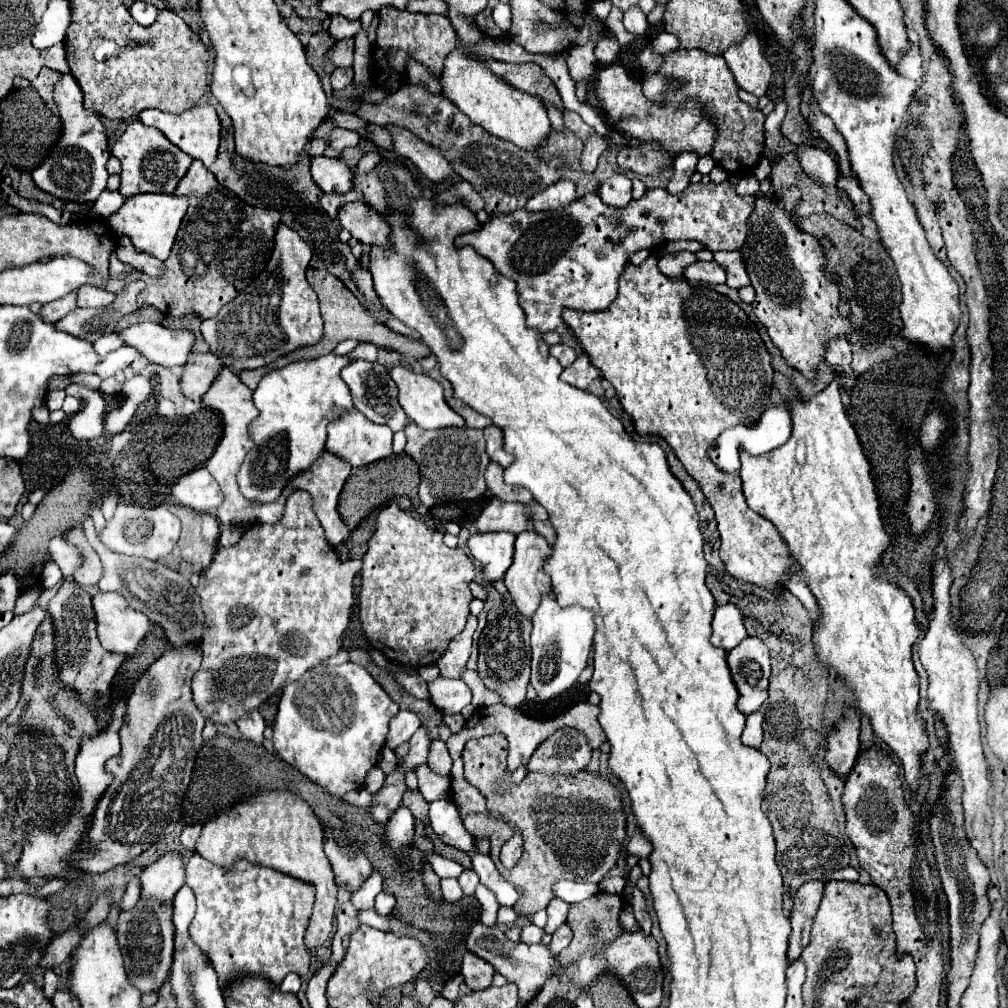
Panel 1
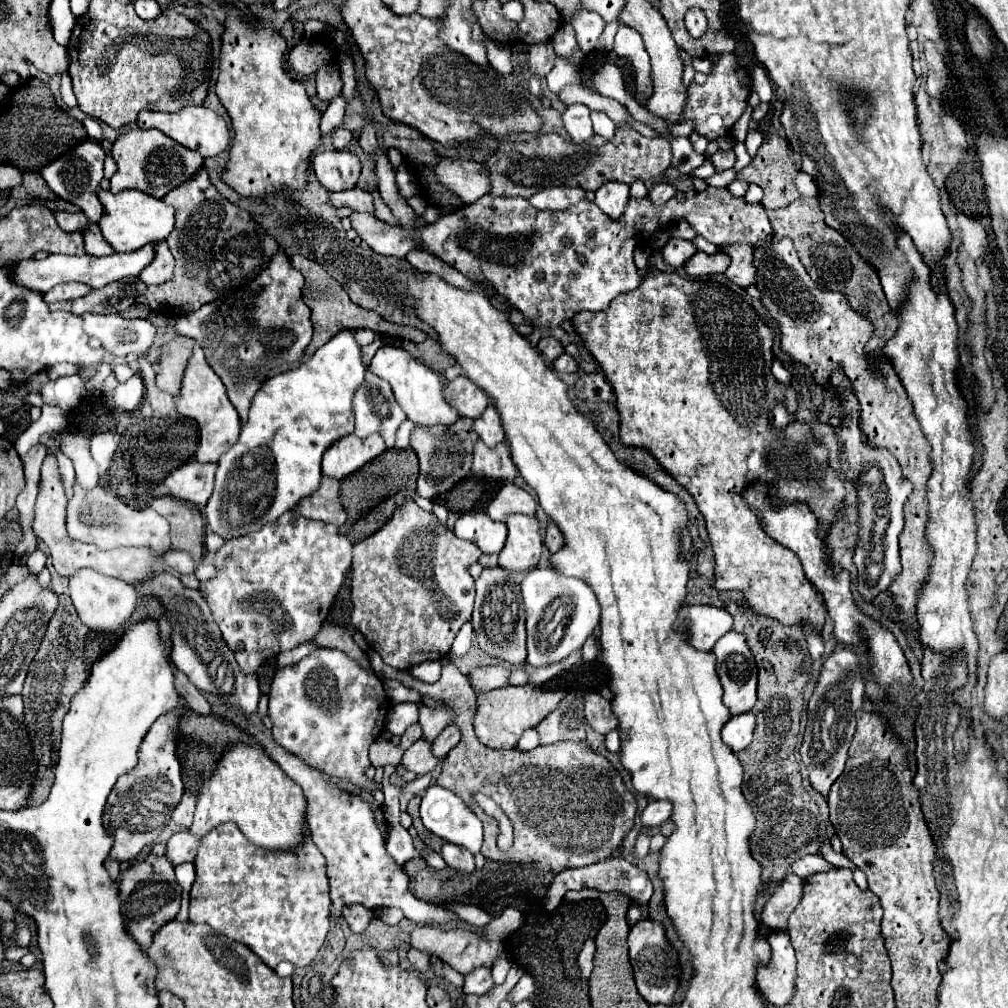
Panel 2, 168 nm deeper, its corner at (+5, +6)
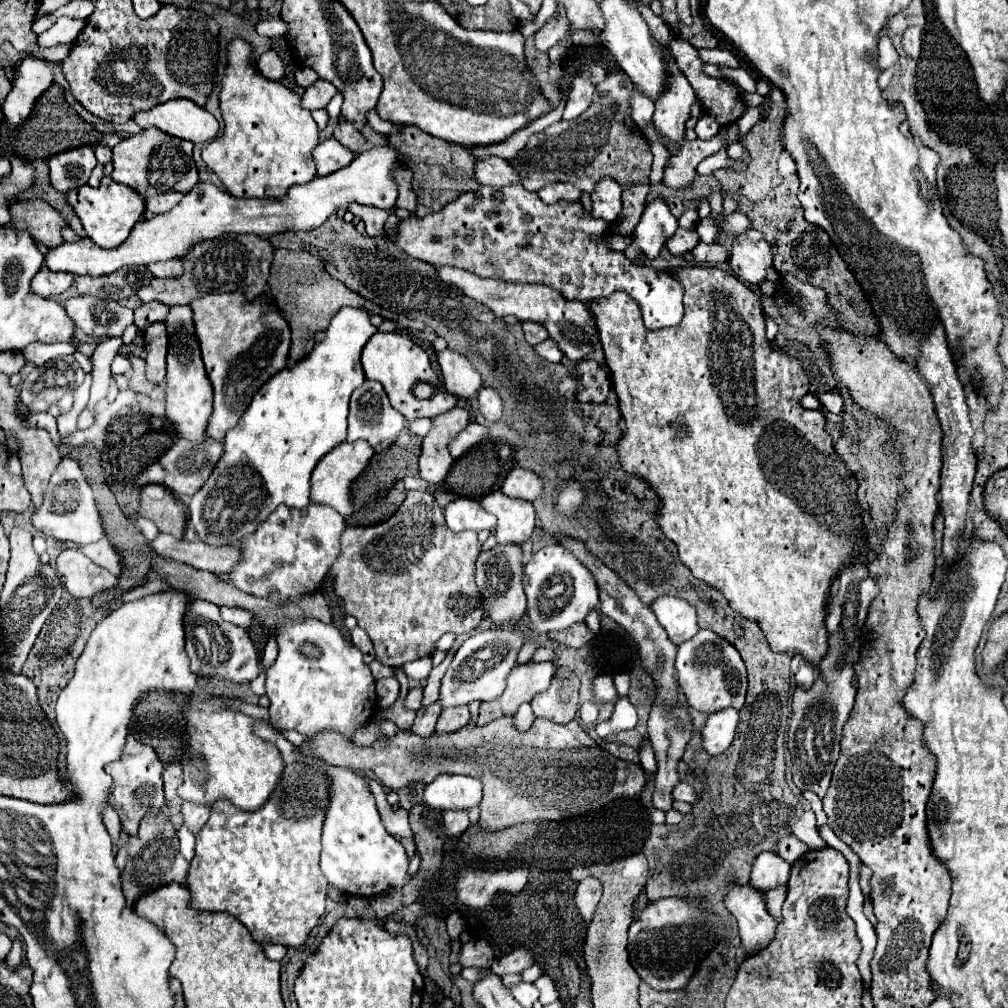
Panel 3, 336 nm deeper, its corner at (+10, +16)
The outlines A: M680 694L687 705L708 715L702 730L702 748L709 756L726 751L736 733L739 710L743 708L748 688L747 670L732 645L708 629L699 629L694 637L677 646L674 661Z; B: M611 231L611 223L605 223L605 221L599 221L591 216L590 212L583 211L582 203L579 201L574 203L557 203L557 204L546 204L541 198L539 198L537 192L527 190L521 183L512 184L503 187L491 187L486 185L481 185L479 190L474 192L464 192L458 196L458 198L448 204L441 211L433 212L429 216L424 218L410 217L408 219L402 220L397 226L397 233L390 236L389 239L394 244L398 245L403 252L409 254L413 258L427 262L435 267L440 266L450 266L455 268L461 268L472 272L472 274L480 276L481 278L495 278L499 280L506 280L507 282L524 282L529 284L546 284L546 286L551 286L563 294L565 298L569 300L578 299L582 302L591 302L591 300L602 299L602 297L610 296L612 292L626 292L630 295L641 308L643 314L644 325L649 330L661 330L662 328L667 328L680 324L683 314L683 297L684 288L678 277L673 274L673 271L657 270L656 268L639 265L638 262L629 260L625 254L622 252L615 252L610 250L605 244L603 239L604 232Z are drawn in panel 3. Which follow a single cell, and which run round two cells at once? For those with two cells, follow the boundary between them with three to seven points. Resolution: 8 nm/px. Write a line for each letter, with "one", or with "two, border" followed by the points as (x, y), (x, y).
A: two, border (738, 710), (734, 707), (726, 707), (713, 711), (708, 715)
B: one

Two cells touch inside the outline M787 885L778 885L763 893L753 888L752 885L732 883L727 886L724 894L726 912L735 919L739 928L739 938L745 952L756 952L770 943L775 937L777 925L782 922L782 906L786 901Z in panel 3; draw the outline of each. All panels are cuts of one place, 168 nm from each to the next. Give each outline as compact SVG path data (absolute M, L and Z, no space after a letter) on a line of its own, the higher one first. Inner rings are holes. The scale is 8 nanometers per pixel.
M732 883L724 894L726 912L735 919L745 952L756 952L770 943L777 930L776 921L766 911L763 892L752 885Z
M778 885L763 893L766 911L776 921L777 925L782 922L781 910L783 903L786 901L786 895L787 885Z

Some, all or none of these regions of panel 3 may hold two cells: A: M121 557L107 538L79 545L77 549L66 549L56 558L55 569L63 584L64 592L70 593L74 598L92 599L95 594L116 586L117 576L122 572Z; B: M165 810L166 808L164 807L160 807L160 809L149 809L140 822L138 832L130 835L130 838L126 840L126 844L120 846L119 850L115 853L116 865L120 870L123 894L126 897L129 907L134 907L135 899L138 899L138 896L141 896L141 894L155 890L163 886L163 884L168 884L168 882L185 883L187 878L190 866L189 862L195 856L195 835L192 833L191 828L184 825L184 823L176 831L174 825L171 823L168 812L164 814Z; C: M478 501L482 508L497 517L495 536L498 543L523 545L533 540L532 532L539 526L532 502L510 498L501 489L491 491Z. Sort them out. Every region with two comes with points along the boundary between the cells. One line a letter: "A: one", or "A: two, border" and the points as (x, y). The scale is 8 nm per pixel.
A: two, border (76, 549), (96, 563), (116, 577)
B: two, border (177, 831), (179, 851), (188, 862)
C: one

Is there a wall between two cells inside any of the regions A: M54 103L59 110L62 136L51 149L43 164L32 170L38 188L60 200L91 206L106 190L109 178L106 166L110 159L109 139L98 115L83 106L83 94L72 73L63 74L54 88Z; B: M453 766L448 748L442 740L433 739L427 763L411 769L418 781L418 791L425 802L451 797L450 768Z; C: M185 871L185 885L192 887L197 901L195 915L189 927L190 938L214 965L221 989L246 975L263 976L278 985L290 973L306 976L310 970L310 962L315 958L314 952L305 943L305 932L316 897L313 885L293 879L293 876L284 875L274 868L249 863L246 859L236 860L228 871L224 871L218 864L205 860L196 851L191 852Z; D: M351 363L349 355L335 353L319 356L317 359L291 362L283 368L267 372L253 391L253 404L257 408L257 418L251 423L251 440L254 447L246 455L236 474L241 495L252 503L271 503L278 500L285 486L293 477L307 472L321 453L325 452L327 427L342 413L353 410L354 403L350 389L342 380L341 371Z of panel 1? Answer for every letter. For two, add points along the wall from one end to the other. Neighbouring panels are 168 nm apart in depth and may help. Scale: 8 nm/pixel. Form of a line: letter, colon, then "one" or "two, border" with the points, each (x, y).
A: one
B: two, border (427, 763), (436, 773), (449, 775)
C: one
D: one

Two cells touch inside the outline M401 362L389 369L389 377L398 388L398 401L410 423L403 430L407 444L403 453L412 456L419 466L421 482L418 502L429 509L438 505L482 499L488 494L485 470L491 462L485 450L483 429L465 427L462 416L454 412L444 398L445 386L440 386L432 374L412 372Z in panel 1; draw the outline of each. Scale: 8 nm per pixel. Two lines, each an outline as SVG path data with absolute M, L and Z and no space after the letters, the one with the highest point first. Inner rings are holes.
M401 362L392 366L392 368L389 369L389 377L395 382L398 388L398 401L409 421L416 423L419 428L423 428L424 430L465 427L465 421L462 416L454 412L454 410L448 406L448 403L446 403L443 394L445 386L440 386L440 382L436 382L434 378L430 378L433 376L432 374L421 371L418 371L419 374L416 374L416 372L412 372L410 368L406 368L404 365L405 363Z
M410 422L403 431L407 438L403 453L412 456L421 474L418 502L432 509L438 505L482 499L482 494L488 494L485 470L491 460L485 450L483 429L450 427L424 430Z

